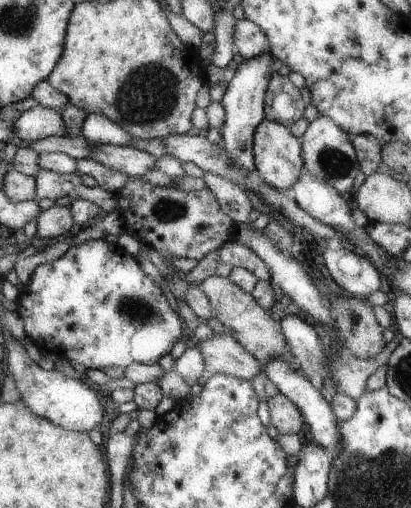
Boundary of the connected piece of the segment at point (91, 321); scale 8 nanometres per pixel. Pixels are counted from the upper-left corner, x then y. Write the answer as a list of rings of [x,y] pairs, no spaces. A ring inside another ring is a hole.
[[[105,238],[74,244],[58,259],[40,264],[16,302],[27,340],[40,346],[44,354],[57,353],[86,369],[125,369],[134,362],[158,364],[182,335],[182,319],[168,304],[163,290],[144,274],[132,254]]]

